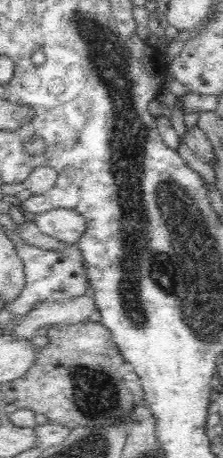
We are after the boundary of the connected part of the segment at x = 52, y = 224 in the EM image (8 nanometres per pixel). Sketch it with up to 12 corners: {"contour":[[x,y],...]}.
{"contour":[[72,209],[35,216],[45,234],[75,245],[86,221]]}

